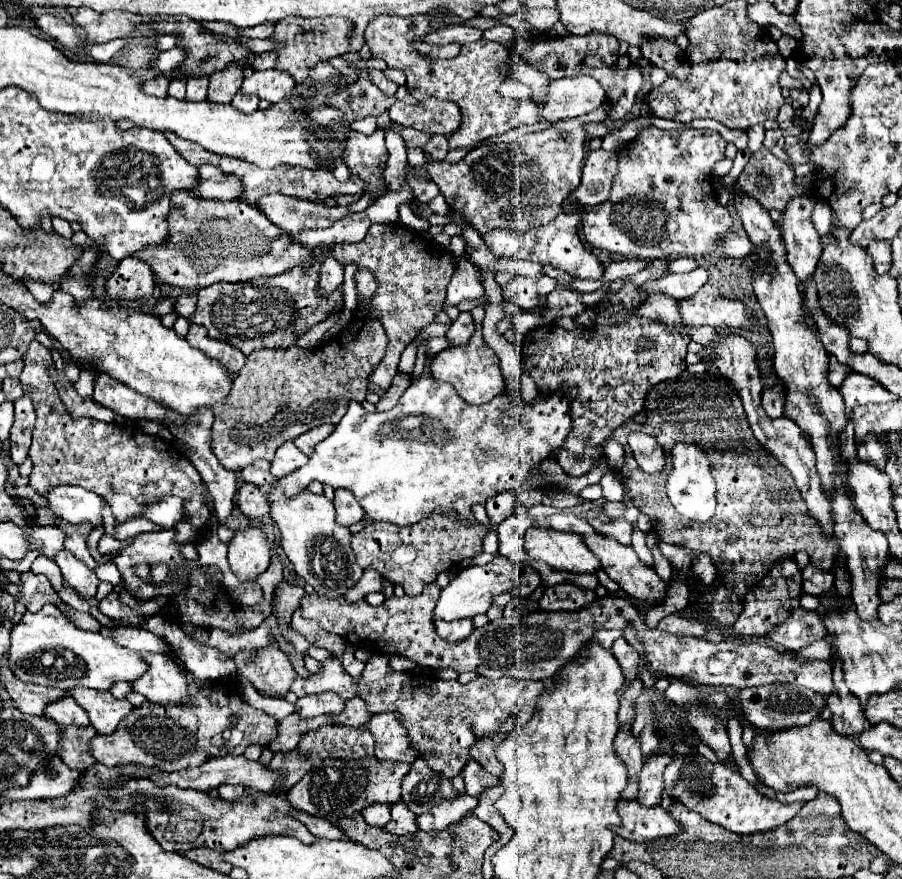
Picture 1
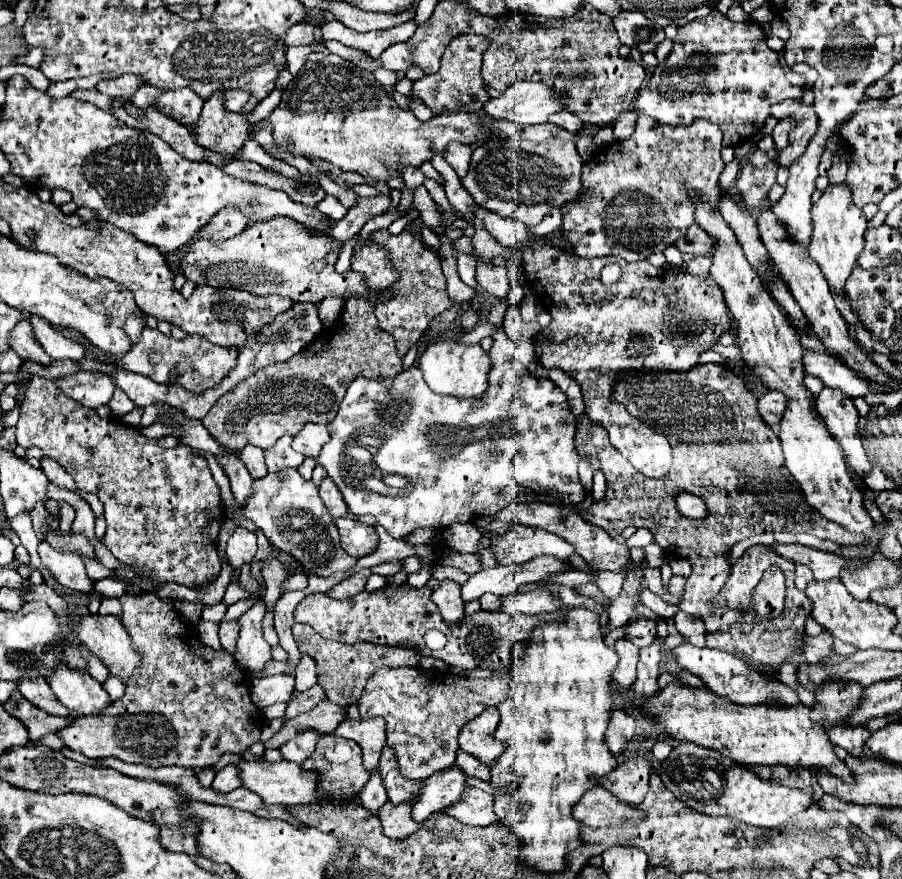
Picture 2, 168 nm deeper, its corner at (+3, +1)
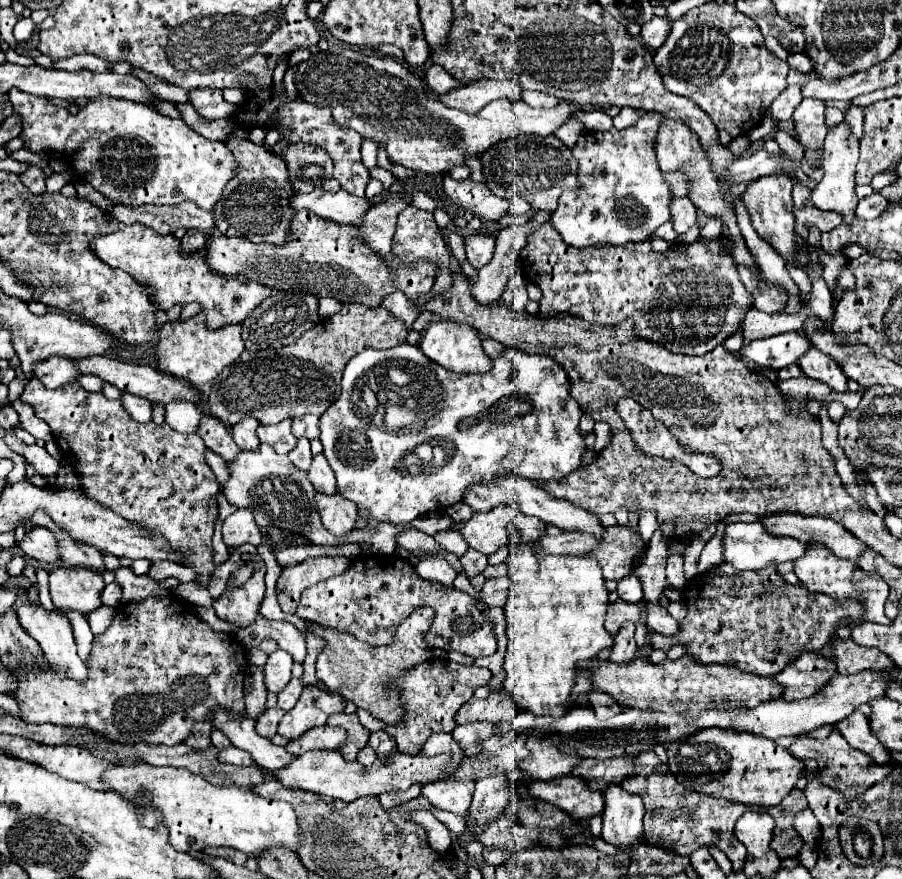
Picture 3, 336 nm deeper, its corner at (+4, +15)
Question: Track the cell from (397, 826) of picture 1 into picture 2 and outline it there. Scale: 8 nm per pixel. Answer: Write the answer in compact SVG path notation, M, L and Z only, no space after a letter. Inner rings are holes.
M386 802L380 812L378 812L378 818L382 822L382 828L384 828L384 834L392 840L400 840L400 838L408 838L410 834L414 834L422 824L420 822L414 822L412 816L410 816L410 806L408 802L404 804L392 804L392 802Z

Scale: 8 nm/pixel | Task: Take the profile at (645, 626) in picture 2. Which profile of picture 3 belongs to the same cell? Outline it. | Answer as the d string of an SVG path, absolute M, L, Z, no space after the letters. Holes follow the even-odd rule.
M613 600L607 608L607 616L605 616L605 628L611 632L611 634L617 634L619 626L625 622L625 620L631 620L631 622L639 622L639 606L637 604L629 604L629 602L623 602L623 600Z

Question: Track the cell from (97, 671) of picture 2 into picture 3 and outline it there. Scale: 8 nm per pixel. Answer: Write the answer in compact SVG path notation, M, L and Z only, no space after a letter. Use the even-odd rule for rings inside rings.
M101 606L99 610L91 612L89 618L87 618L89 620L89 626L91 626L91 632L93 634L103 634L107 630L107 626L111 624L113 614L115 614L115 610L113 608L107 608L107 606Z

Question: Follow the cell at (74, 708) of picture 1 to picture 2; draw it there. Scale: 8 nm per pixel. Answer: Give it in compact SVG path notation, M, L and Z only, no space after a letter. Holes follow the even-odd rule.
M20 678L18 682L18 690L20 694L30 700L36 708L48 712L48 714L54 714L54 716L68 716L70 710L64 708L64 704L54 696L54 692L50 690L48 682L44 678Z

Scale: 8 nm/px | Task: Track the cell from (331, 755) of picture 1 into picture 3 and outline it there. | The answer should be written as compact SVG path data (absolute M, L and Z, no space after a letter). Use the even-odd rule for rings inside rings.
M319 726L319 728L311 728L307 730L299 740L291 740L285 748L287 752L307 752L307 750L315 750L315 748L323 748L323 750L339 750L345 744L347 732L343 728L337 726Z

